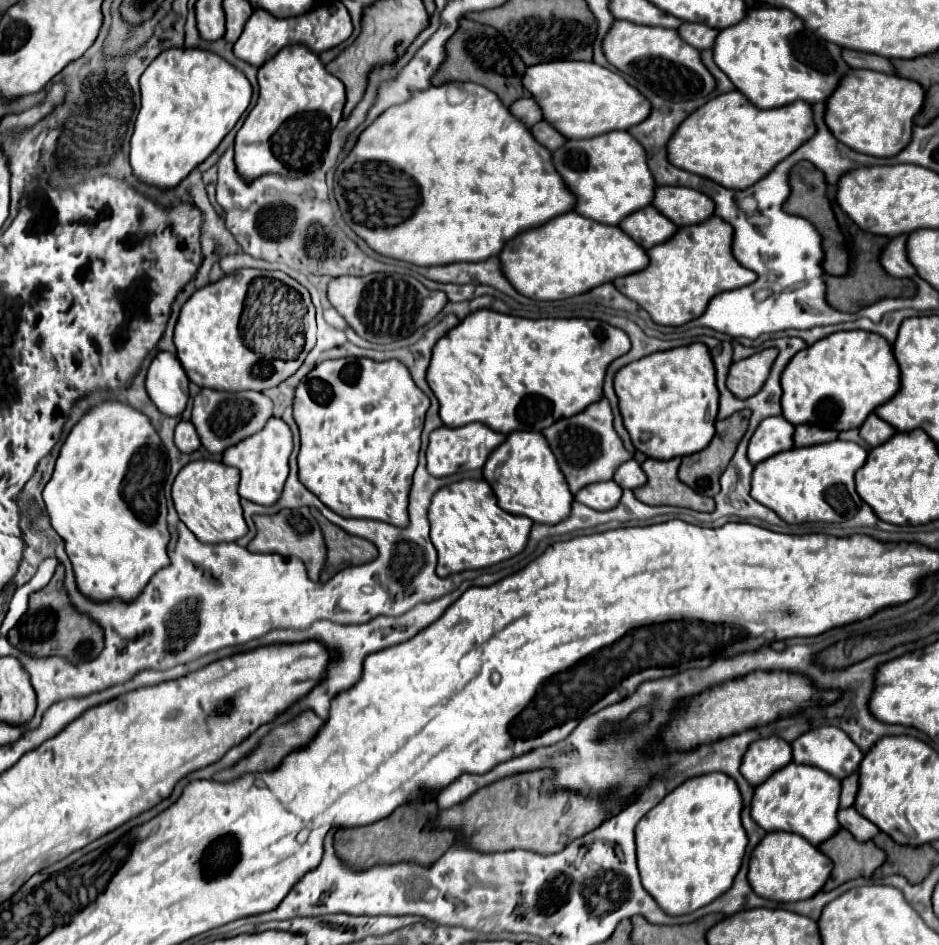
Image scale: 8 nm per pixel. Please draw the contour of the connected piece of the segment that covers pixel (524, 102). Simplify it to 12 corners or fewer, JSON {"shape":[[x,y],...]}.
{"shape":[[534,99],[510,105],[526,127],[542,121],[542,109]]}

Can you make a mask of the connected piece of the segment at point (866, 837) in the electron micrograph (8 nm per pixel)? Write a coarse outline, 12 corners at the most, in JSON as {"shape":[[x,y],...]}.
{"shape":[[854,807],[840,809],[840,827],[858,841],[872,841],[880,831]]}

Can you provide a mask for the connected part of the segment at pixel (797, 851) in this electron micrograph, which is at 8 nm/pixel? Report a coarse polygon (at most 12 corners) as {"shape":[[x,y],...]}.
{"shape":[[768,833],[748,881],[778,903],[814,897],[832,861],[804,837]]}

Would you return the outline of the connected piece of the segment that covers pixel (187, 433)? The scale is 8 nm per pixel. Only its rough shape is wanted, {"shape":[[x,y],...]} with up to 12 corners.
{"shape":[[180,421],[174,431],[174,445],[182,453],[200,447],[200,439],[190,421]]}

